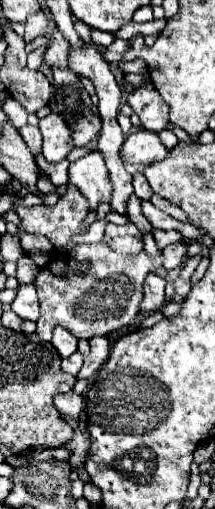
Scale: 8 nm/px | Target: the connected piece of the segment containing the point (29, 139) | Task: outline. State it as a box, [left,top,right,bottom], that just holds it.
[19,124,41,158]

